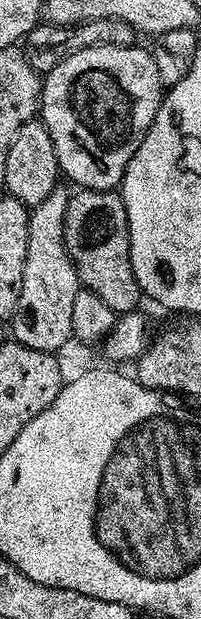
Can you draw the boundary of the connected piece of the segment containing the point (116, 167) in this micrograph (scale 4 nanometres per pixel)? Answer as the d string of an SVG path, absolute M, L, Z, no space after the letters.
M100 43L97 47L69 51L65 59L58 61L58 65L43 76L38 108L39 118L50 133L50 141L54 141L54 153L63 178L73 179L77 188L90 191L119 188L124 181L126 165L130 165L130 157L134 157L158 113L161 98L158 65L154 65L151 50L144 48L143 51L139 45L119 47Z

